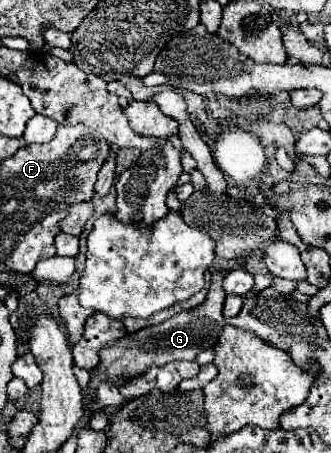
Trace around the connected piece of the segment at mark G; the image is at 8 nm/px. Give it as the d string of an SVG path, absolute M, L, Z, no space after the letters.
M226 270L214 272L212 274L212 284L208 290L208 296L204 300L204 304L180 312L172 318L168 318L166 322L158 324L158 326L148 326L138 330L136 334L126 334L124 338L120 338L118 342L110 344L108 348L100 350L100 366L92 372L92 380L90 380L90 396L96 396L96 386L100 384L100 380L124 380L124 378L132 378L136 374L142 374L142 370L148 370L150 364L168 364L174 360L194 360L196 354L200 350L208 350L216 344L218 332L224 330L226 320L222 316L222 306L224 306L224 298L226 292L222 288L222 280L226 276Z

